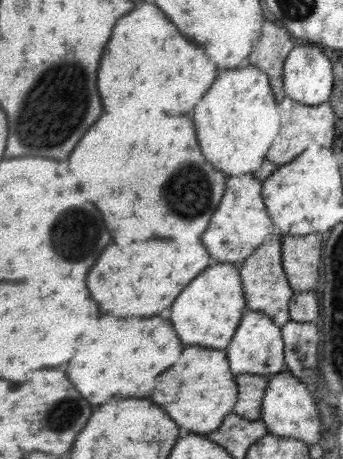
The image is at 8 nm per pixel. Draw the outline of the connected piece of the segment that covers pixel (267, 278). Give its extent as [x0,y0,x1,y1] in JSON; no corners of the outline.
[237,232,293,327]

